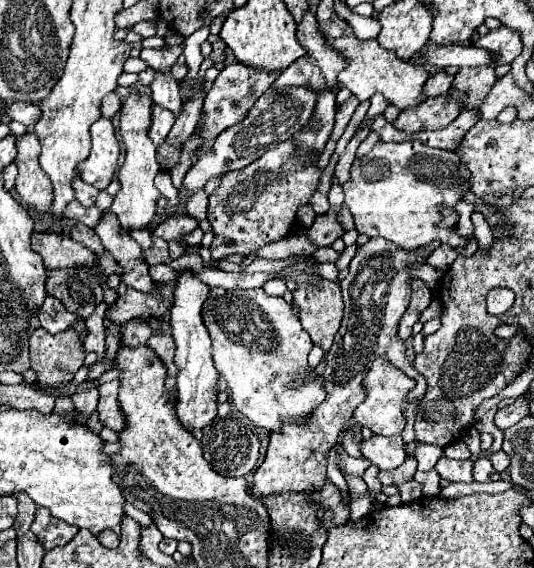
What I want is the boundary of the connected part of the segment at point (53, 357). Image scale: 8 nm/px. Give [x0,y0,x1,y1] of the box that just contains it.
[29,329,87,387]

